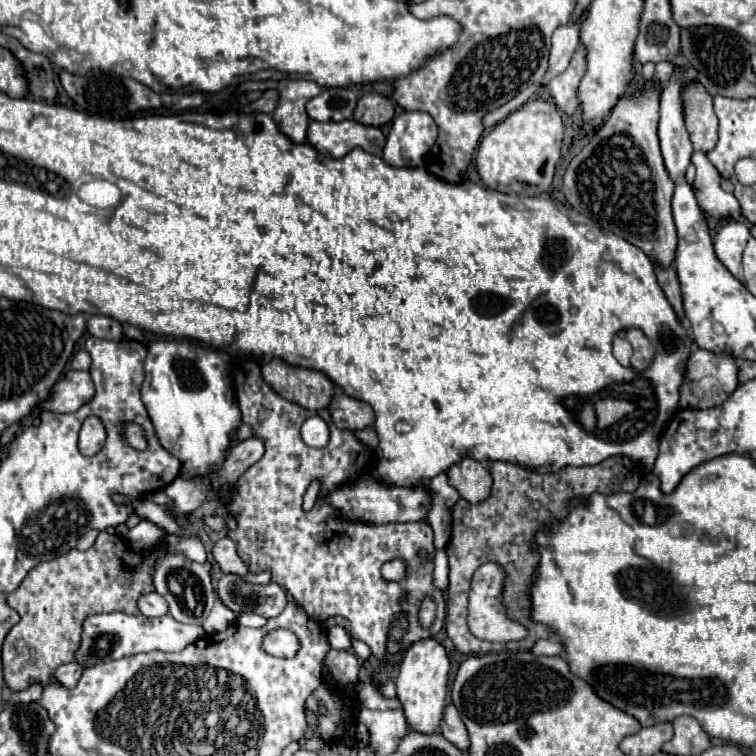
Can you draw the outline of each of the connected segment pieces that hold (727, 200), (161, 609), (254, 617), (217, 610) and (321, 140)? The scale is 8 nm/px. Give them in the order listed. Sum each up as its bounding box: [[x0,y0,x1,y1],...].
[[693,151,741,219],[139,593,169,617],[237,613,267,628],[203,601,235,635],[307,121,385,159]]

